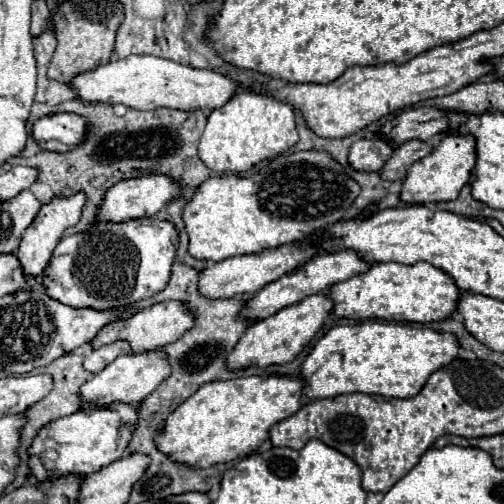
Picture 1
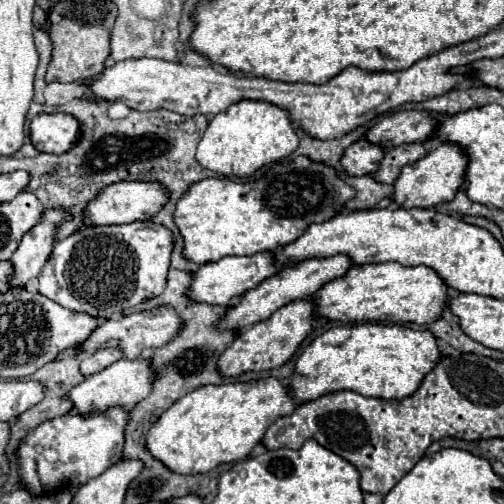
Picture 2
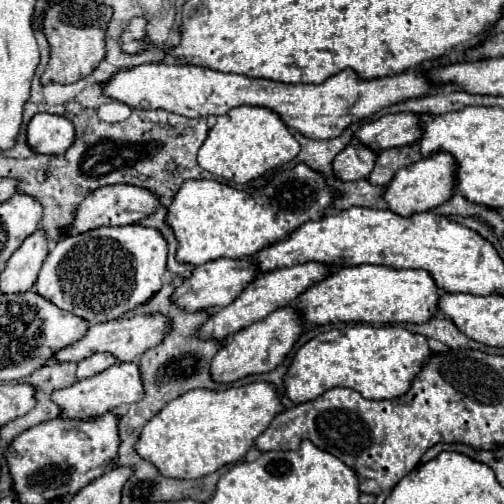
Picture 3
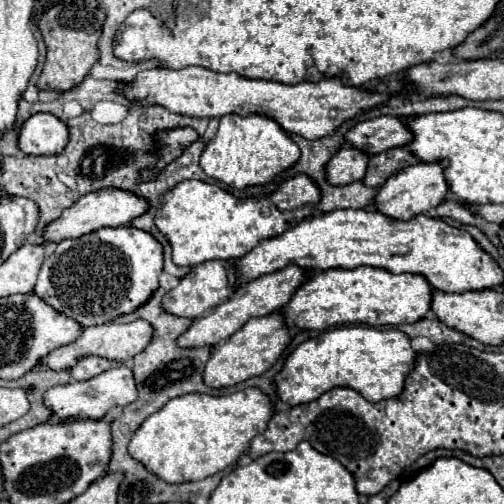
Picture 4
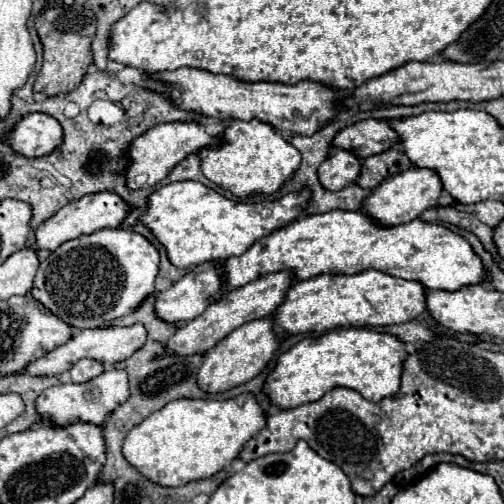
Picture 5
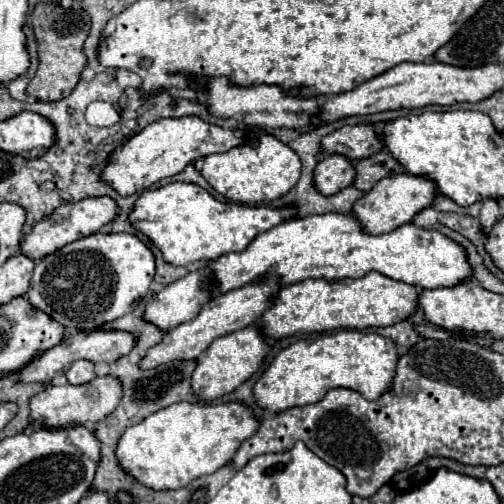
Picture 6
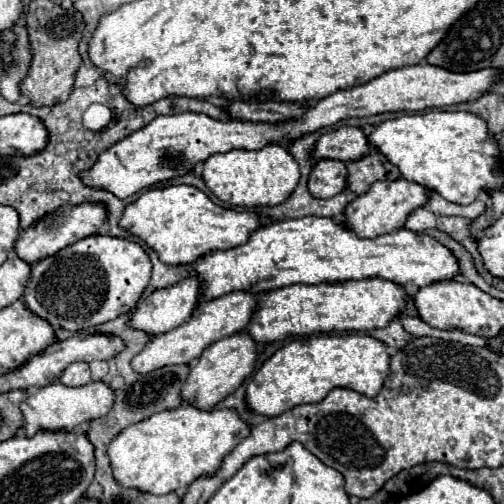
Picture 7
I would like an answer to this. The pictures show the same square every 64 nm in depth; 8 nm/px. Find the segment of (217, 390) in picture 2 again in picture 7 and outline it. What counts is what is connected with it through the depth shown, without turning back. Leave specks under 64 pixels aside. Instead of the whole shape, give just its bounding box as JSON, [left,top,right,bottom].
[108,404,250,494]

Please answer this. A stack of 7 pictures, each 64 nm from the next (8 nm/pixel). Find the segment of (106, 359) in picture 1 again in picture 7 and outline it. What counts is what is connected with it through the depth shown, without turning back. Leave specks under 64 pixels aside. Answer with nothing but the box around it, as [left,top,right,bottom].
[60,362,92,386]

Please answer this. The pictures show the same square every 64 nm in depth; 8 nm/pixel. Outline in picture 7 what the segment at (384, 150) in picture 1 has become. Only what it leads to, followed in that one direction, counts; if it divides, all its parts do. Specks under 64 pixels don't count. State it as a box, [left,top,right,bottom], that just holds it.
[308,160,348,198]

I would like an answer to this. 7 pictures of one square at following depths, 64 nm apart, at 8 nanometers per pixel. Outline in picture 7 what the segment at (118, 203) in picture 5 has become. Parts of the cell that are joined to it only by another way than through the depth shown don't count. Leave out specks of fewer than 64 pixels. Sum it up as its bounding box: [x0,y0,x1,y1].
[16,202,108,264]

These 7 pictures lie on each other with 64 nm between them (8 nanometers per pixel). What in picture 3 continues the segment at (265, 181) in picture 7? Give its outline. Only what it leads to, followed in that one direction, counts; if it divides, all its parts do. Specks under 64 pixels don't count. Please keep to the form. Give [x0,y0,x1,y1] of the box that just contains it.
[198,106,298,184]

